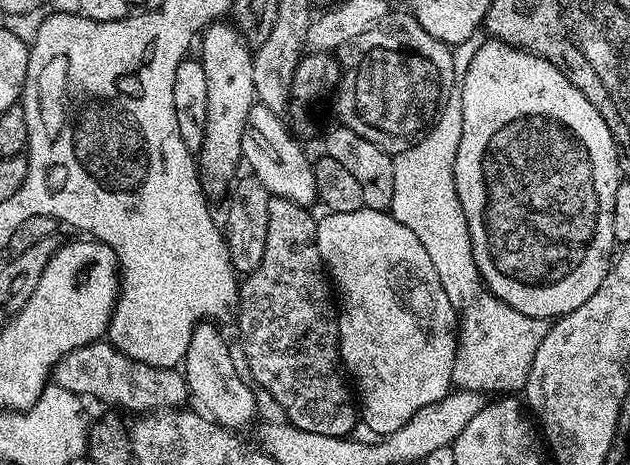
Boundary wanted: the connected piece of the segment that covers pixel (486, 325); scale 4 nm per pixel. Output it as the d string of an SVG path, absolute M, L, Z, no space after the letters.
M455 91L438 112L437 121L413 145L393 154L392 203L388 212L400 223L404 223L408 231L413 231L416 239L420 239L424 251L428 251L428 259L432 259L432 267L436 267L436 275L440 275L440 284L448 294L448 303L452 303L454 312L458 314L458 346L452 367L454 385L483 395L514 395L517 394L517 389L518 392L525 390L532 359L536 359L536 349L540 347L540 343L544 343L548 325L543 318L520 315L520 311L496 299L496 295L492 295L492 291L482 282L476 259L472 255L468 225L460 207L460 199L456 195L454 182L454 164L456 151L460 147L461 130L462 94Z

